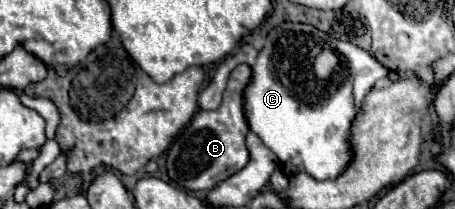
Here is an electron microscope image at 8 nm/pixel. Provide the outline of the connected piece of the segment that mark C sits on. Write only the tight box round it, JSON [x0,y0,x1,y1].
[244,22,374,180]

